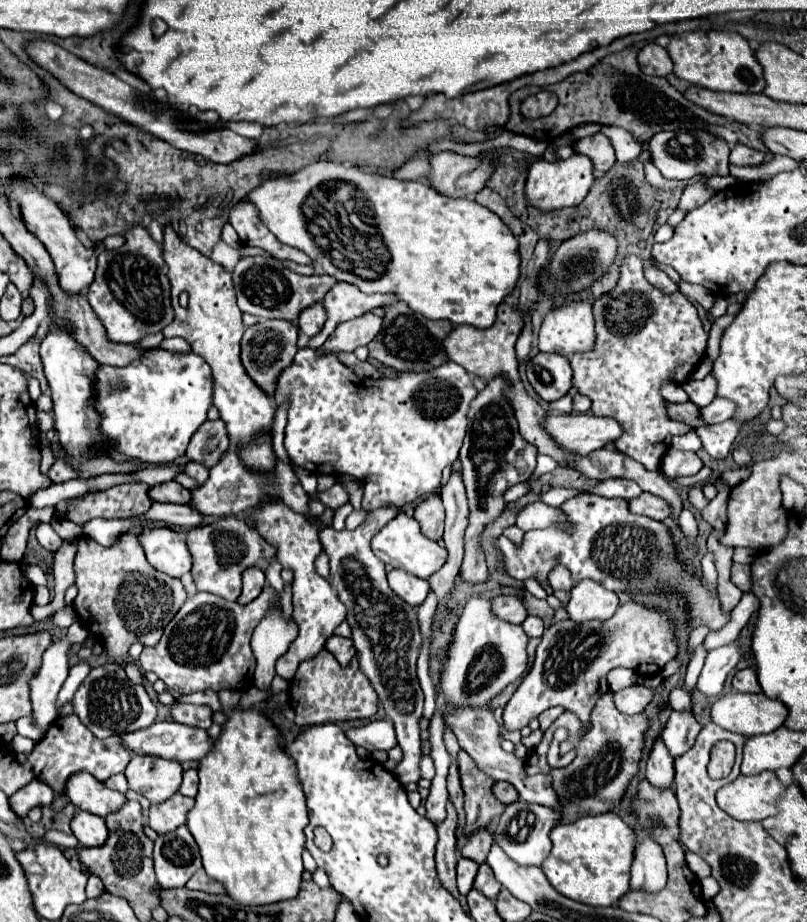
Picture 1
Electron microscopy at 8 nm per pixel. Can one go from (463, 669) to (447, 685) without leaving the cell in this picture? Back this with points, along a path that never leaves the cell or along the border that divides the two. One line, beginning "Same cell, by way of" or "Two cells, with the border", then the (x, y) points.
Same cell, by way of (455, 677)

